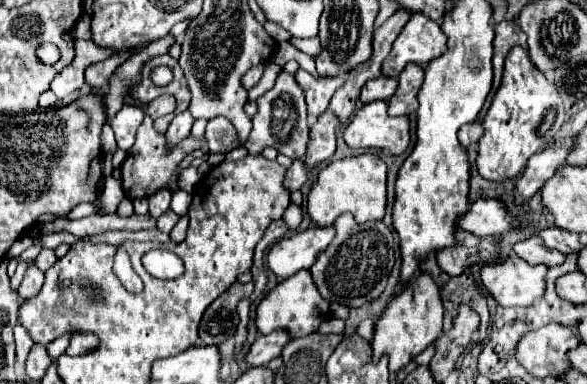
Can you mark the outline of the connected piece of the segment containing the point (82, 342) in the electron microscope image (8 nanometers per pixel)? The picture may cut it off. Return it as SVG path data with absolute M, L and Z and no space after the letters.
M73 333L71 335L71 339L69 339L69 347L67 347L67 355L83 355L83 353L87 353L87 351L91 351L91 349L95 349L95 345L97 345L99 341L97 341L97 337L95 335L83 335L83 333Z

